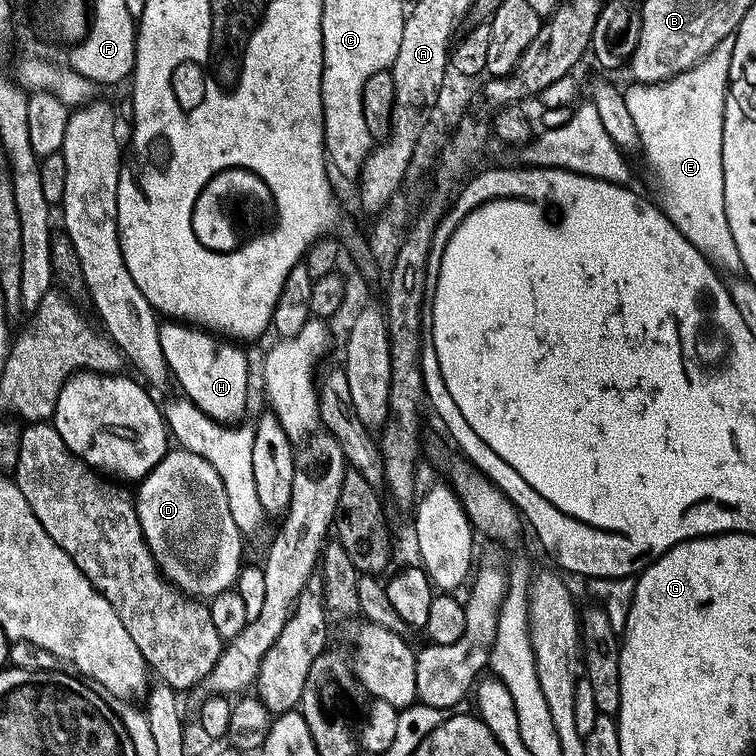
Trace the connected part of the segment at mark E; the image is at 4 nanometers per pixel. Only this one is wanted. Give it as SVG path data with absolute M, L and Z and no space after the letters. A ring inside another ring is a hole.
M732 36L722 38L722 42L718 42L718 46L714 46L714 50L710 50L708 54L699 60L693 68L688 68L685 72L680 72L676 76L671 76L669 80L661 80L658 84L641 84L633 83L633 87L629 91L623 93L626 106L629 107L630 117L634 120L634 126L637 127L638 138L640 139L640 147L642 155L648 159L650 167L656 171L656 180L660 183L660 188L664 191L664 204L662 203L662 211L666 213L672 220L672 225L686 237L701 252L713 268L723 273L729 272L730 277L736 278L742 272L742 258L738 254L738 246L734 246L734 238L730 234L730 222L726 222L726 206L724 205L724 179L722 178L722 130L724 129L724 99L728 93L728 75L730 74L730 58L734 54L734 39Z

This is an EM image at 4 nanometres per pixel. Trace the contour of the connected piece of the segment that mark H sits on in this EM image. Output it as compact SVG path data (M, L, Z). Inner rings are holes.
M184 322L161 323L160 341L171 379L180 383L181 393L209 418L228 426L247 410L248 360L243 347Z

